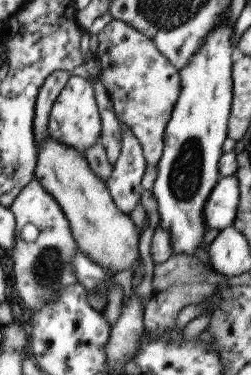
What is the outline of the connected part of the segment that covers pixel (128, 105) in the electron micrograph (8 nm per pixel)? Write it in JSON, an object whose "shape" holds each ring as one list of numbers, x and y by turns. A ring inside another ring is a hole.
{"shape":[[111,19,96,35,97,51,94,58,100,62,99,81,107,92,118,122,124,123,130,128,130,132,141,146,145,162,145,169,141,176,141,187,143,190,151,190,157,175,157,164,161,157,165,124,168,122,179,93,179,70,176,70,174,65,170,64,168,59,158,52,150,38,129,24,124,24,121,20]]}

